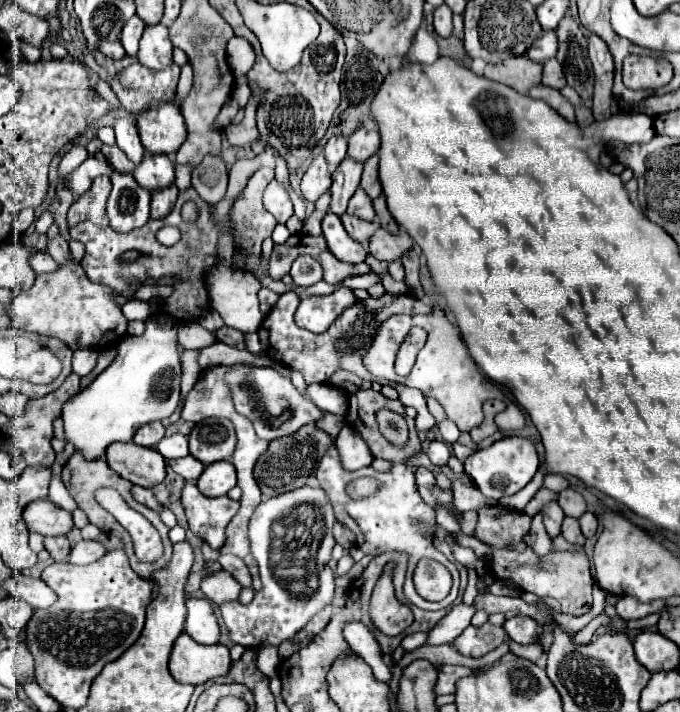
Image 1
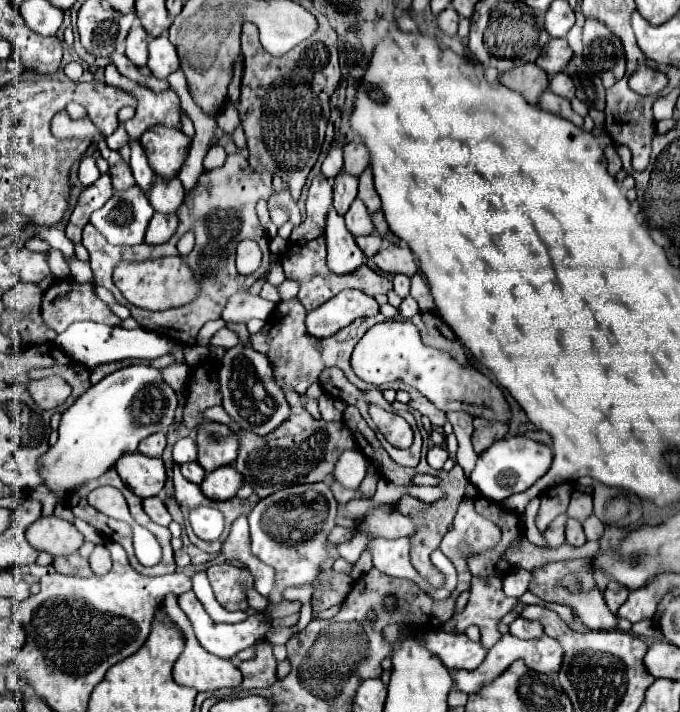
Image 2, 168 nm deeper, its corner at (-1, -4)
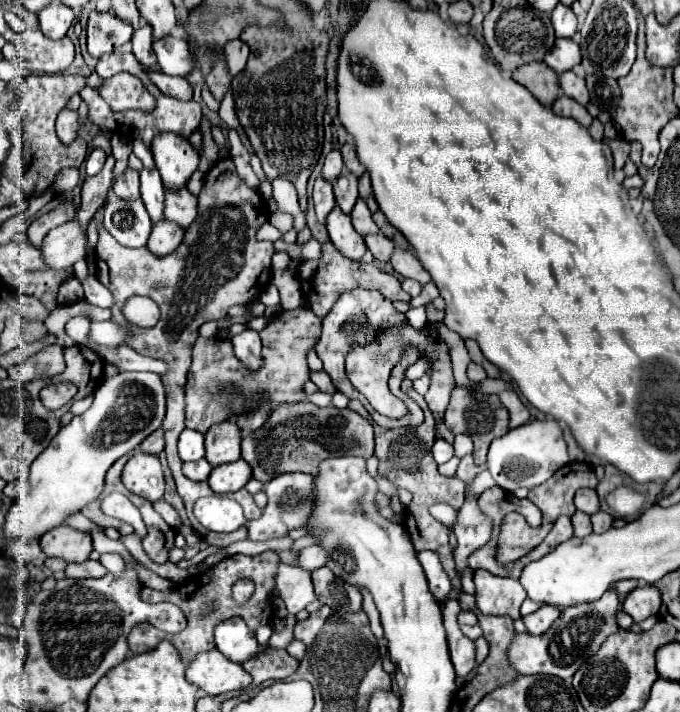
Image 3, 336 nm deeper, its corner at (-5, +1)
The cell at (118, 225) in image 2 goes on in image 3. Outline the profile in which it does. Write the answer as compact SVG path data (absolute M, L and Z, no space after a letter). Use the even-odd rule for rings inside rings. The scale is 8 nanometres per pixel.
M109 193L105 205L105 229L125 247L145 247L151 233L151 219L141 199L123 201Z

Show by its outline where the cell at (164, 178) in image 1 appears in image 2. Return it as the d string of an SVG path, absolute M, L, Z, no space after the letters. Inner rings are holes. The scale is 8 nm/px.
M157 176L155 182L151 184L151 188L147 190L147 198L151 202L151 206L155 208L155 212L177 212L179 204L183 202L185 190L179 182L179 178L161 178Z

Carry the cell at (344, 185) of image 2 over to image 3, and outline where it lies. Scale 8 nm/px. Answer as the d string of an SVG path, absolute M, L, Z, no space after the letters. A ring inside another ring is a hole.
M347 169L339 175L339 179L333 181L333 191L335 191L335 199L337 205L349 215L359 193L357 193L357 177L351 175Z

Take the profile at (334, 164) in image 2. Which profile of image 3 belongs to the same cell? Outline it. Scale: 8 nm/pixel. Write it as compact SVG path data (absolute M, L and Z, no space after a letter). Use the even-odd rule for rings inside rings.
M331 151L331 153L327 155L327 159L325 159L325 165L323 165L321 175L323 175L323 179L327 179L329 183L333 183L333 181L339 177L341 171L343 171L341 153L339 153L339 151Z

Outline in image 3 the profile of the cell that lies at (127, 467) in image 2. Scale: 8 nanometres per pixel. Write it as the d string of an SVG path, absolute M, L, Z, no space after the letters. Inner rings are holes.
M137 449L133 453L133 457L127 461L121 481L131 493L135 493L151 503L155 503L163 497L165 481L163 481L159 457L155 457L155 455L147 455Z

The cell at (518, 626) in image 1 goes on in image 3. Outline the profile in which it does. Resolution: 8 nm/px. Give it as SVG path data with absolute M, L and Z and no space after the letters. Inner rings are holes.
M541 605L535 613L523 617L523 621L525 621L525 627L527 627L527 631L529 631L531 635L541 635L541 633L545 633L545 631L555 623L557 617L559 617L557 607Z

